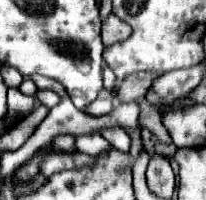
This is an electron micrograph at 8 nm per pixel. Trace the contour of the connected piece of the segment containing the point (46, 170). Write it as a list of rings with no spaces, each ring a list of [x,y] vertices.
[[[52,152],[42,162],[40,172],[44,176],[52,176],[54,172],[64,172],[64,170],[70,170],[70,168],[80,168],[82,164],[90,164],[90,160],[94,160],[94,156],[90,156],[90,154],[80,154],[80,152],[58,154],[58,152]]]

